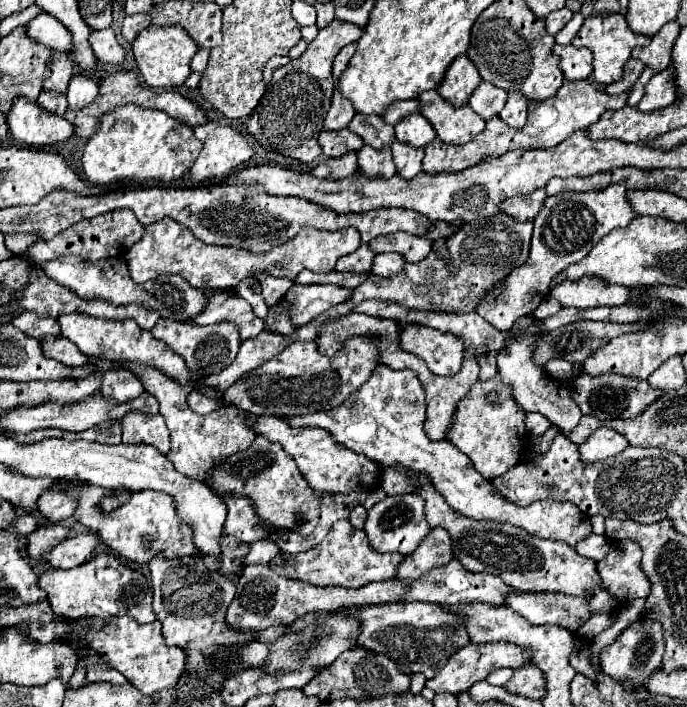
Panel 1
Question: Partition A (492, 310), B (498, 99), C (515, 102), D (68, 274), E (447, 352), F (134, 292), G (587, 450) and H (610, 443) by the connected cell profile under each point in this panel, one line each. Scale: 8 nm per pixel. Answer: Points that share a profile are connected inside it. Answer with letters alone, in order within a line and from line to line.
A
B
C
D F
E
G H

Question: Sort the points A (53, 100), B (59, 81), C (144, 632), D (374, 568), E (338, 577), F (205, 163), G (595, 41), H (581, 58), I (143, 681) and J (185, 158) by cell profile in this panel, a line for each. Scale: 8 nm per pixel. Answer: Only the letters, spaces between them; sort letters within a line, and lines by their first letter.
A
B
C I
D E
F
G
H
J

